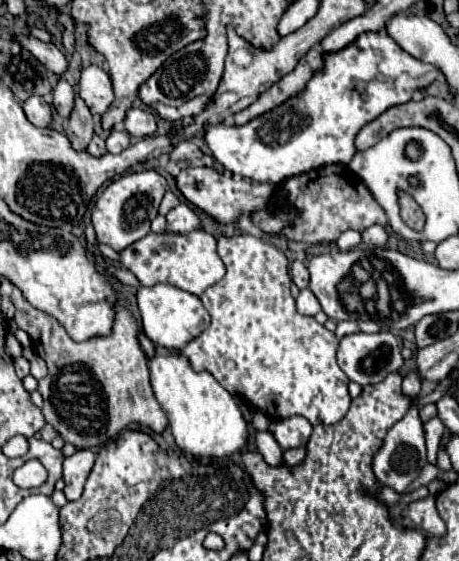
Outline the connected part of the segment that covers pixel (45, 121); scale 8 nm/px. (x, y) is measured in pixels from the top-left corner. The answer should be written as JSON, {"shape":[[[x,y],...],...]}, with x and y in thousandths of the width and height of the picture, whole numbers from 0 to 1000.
{"shape":[[[68,171],[50,185],[50,196],[54,196],[54,207],[68,221],[76,221],[85,228],[111,225],[111,189],[89,171]]]}

